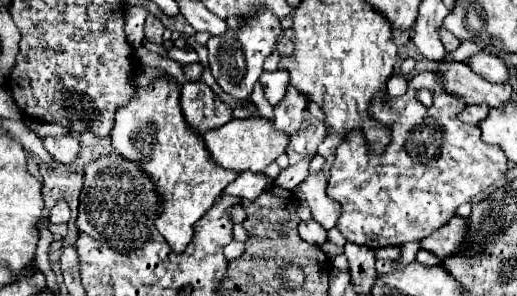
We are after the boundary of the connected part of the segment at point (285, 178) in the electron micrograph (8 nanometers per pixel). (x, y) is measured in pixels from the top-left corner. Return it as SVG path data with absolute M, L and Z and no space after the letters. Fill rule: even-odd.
M305 158L303 162L289 166L285 170L281 170L281 174L273 180L273 186L281 186L285 190L293 190L301 184L301 180L305 180L307 176L307 166L309 166L309 158Z

